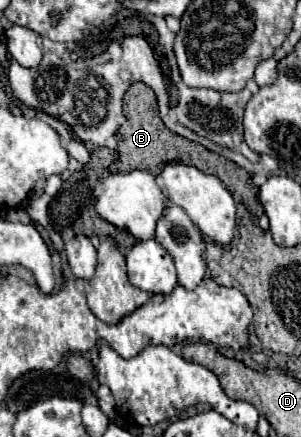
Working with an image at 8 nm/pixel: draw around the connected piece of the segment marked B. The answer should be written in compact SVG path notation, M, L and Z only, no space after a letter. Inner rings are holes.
M134 82L128 92L124 94L124 100L122 100L122 108L124 108L124 116L126 116L126 122L118 128L118 152L120 152L120 158L108 168L110 172L130 172L130 170L148 170L148 172L158 172L158 168L166 166L166 162L178 162L178 164L192 164L196 166L198 170L206 172L206 174L212 174L212 176L218 176L222 180L222 184L230 190L230 194L246 204L246 208L256 214L256 216L262 216L264 210L258 202L258 188L252 184L252 178L244 172L244 168L240 168L238 164L232 164L228 158L220 156L220 154L212 154L208 152L204 146L196 144L196 142L190 142L182 136L176 136L172 134L160 120L160 114L158 114L158 104L156 104L156 94L152 88L148 88L146 84L142 82Z

